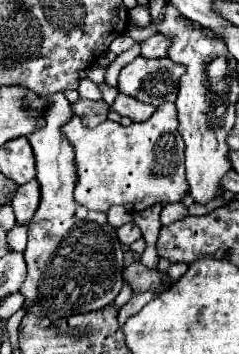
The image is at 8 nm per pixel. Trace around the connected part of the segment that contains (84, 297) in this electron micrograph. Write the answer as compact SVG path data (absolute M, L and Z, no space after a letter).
M62 93L48 95L50 107L44 113L46 127L28 135L28 141L34 149L36 157L36 179L40 183L40 205L30 219L28 225L28 245L24 249L24 259L28 265L28 277L20 289L24 295L24 309L38 317L50 317L58 321L62 317L74 313L90 313L110 305L120 287L122 287L122 245L116 237L116 229L106 221L106 213L88 211L80 203L74 201L72 191L76 185L76 167L74 167L74 151L66 137L60 133L60 127L70 121L72 109L70 101Z

